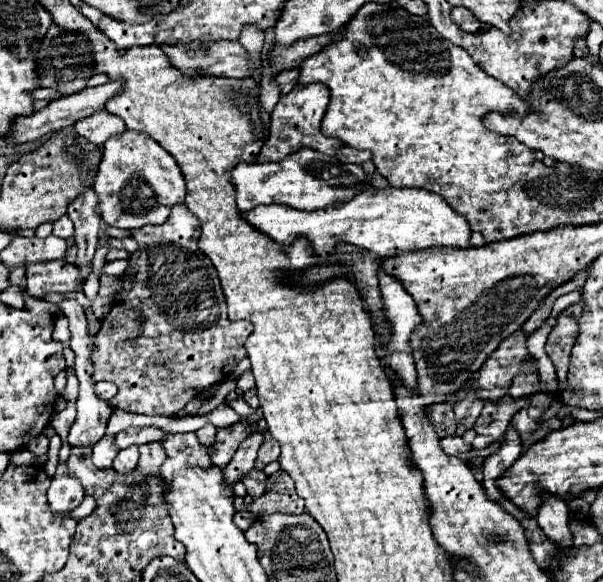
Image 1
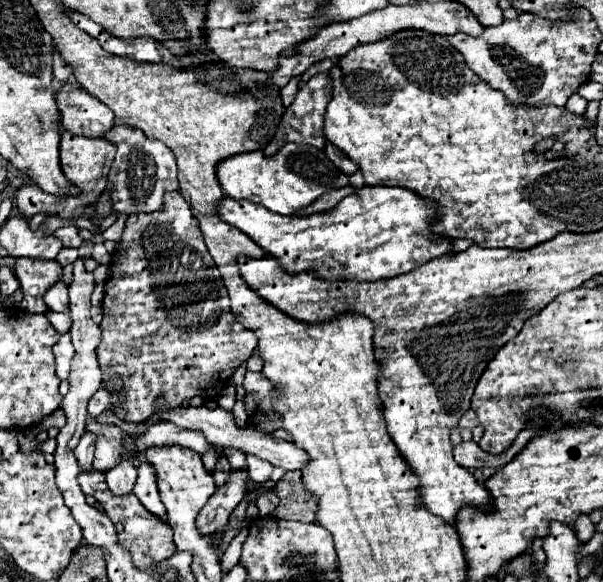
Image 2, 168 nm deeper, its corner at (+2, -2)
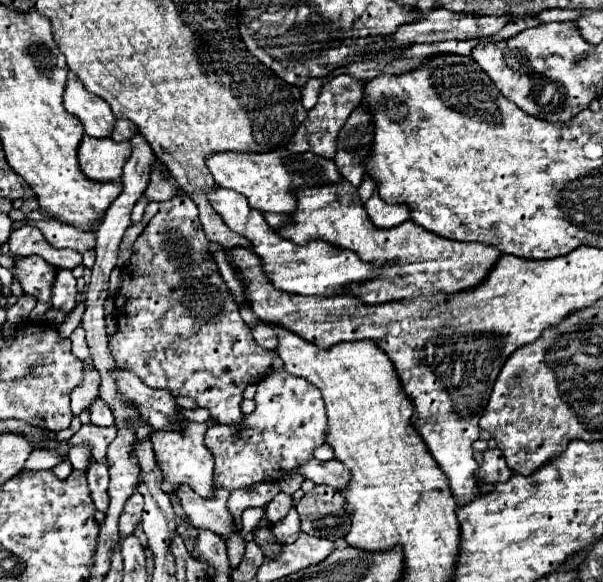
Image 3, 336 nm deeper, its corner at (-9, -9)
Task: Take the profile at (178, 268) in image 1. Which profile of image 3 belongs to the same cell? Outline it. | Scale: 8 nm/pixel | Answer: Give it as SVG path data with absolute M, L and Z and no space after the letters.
M176 195L172 201L160 205L160 211L136 239L130 263L122 269L122 287L114 299L118 331L110 337L112 355L120 369L132 371L146 385L152 385L154 389L170 389L176 397L190 397L200 407L208 407L210 415L218 419L220 425L240 427L244 421L244 413L240 411L242 391L250 383L258 383L266 377L276 353L262 349L254 341L250 327L240 317L238 303L230 289L224 287L220 291L216 281L200 275L220 275L220 271L198 221L196 203L188 195Z

